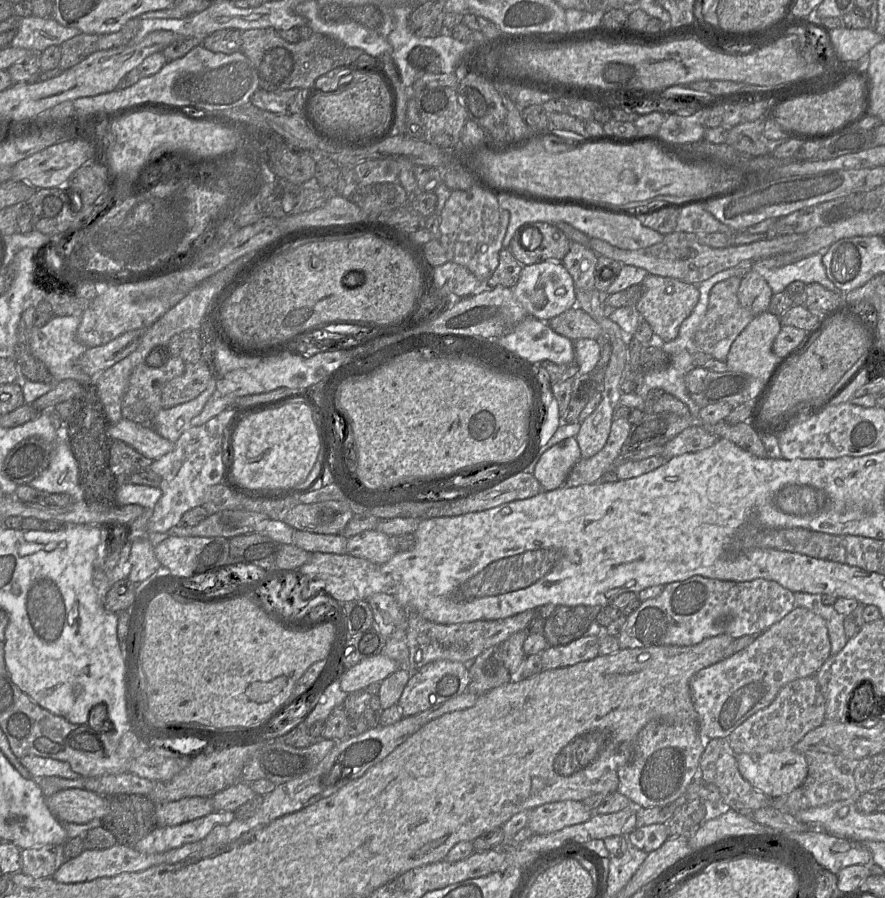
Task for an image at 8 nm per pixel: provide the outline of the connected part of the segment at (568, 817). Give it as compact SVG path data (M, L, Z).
M582 801L551 802L532 810L528 826L533 834L548 834L567 826L586 822L594 814Z

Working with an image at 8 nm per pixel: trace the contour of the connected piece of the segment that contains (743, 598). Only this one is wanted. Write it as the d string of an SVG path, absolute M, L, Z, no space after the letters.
M693 576L669 583L663 587L656 598L641 602L639 607L628 616L618 640L621 649L628 649L655 645L689 646L718 635L728 635L733 639L751 634L759 635L780 621L794 607L794 593L775 581L758 578L735 582Z

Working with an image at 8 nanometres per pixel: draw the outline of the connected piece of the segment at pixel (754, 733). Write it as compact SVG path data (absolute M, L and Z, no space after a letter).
M816 675L799 678L784 685L769 706L749 717L727 739L736 755L792 749L809 731L825 721L825 713L826 702Z

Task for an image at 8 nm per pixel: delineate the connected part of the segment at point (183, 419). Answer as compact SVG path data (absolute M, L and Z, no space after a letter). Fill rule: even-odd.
M215 379L208 388L195 399L186 403L162 408L152 421L152 428L163 438L177 442L179 437L191 427L191 420L199 415L215 390Z

